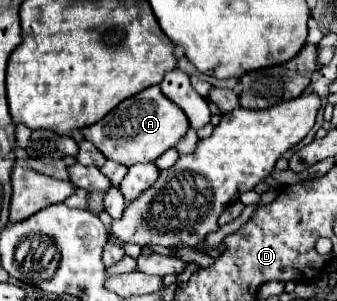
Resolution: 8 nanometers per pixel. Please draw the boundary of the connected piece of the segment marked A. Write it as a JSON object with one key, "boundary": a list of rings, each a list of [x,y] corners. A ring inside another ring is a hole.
{"boundary":[[[152,86],[120,102],[110,114],[106,114],[96,124],[82,128],[82,134],[108,160],[120,162],[130,168],[140,162],[154,162],[162,152],[174,148],[188,128],[190,126],[188,118],[184,118],[184,112],[172,100],[164,98],[158,86]]]}

